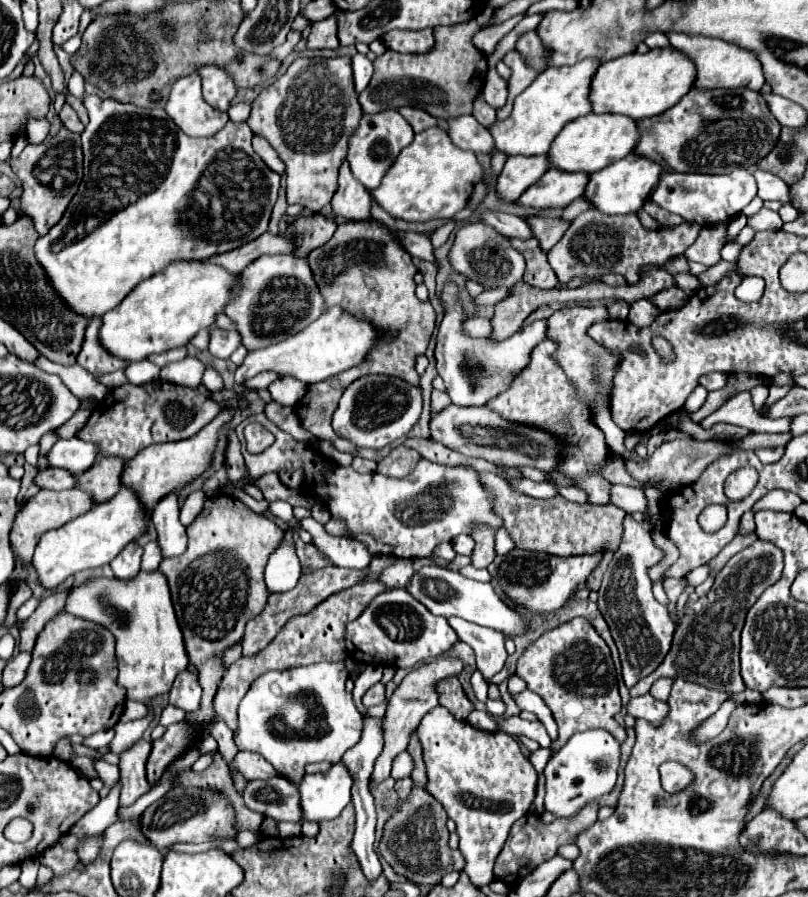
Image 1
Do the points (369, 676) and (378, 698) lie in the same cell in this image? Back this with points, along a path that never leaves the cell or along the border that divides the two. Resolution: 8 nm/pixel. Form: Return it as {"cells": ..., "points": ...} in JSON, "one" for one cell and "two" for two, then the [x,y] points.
{"cells":"two","points":[[367,709],[361,703],[361,697],[372,686],[374,686],[374,684],[382,682]]}

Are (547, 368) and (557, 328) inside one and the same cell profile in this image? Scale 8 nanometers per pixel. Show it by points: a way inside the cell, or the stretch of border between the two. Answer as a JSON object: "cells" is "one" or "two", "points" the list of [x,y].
{"cells":"two","points":[[547,338],[551,338],[558,343],[559,348],[557,355],[555,355],[557,363],[561,365],[564,372],[575,384],[581,399],[592,409]]}

